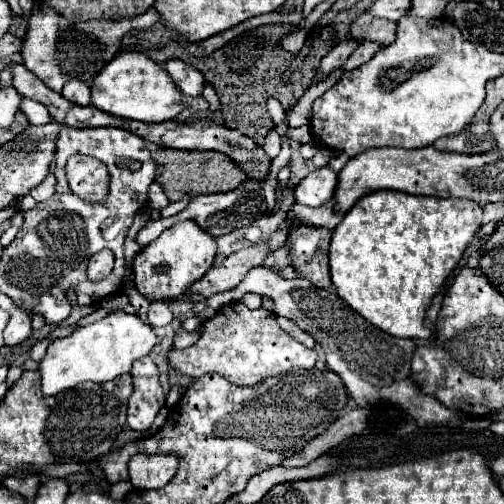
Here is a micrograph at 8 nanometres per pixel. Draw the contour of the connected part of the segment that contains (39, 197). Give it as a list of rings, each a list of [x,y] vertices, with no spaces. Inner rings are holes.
[[[48,174],[48,178],[36,186],[34,190],[30,190],[30,196],[36,200],[36,202],[46,202],[52,194],[54,194],[54,184],[56,184],[56,178],[54,174]]]

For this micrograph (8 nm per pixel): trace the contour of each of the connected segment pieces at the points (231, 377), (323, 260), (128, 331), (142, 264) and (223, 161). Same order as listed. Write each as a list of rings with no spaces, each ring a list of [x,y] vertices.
[[[228,304],[214,318],[200,326],[198,344],[186,350],[170,350],[170,366],[190,378],[216,372],[236,386],[254,386],[264,378],[278,376],[290,368],[310,370],[316,364],[316,352],[290,338],[276,322],[276,316],[264,308],[250,310],[244,304]]]
[[[292,226],[288,250],[290,262],[302,278],[308,278],[316,286],[332,288],[330,268],[328,268],[328,246],[332,232],[326,228],[312,226]]]
[[[112,312],[106,318],[86,324],[72,332],[66,338],[56,338],[46,350],[44,360],[40,362],[42,374],[42,392],[54,396],[62,390],[74,388],[80,382],[108,382],[132,370],[132,362],[150,354],[156,344],[156,334],[148,324],[144,324],[138,314]]]
[[[180,222],[164,230],[152,244],[148,244],[134,260],[134,284],[148,300],[174,300],[188,292],[214,264],[216,240],[200,230],[194,222]]]
[[[158,148],[152,152],[152,158],[158,166],[156,182],[164,188],[168,200],[176,202],[188,196],[198,194],[212,194],[212,192],[228,192],[246,182],[244,170],[232,162],[232,158],[220,154],[220,152],[196,152],[196,150],[174,150],[174,148]]]

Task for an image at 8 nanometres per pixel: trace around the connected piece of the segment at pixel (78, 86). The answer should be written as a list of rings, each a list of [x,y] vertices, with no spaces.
[[[70,80],[62,88],[62,96],[80,106],[90,106],[90,86],[82,80]]]

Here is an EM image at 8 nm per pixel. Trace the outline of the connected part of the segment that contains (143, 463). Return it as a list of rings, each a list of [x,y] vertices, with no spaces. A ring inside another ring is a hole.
[[[176,454],[132,456],[128,462],[130,482],[134,488],[164,488],[176,474]]]

